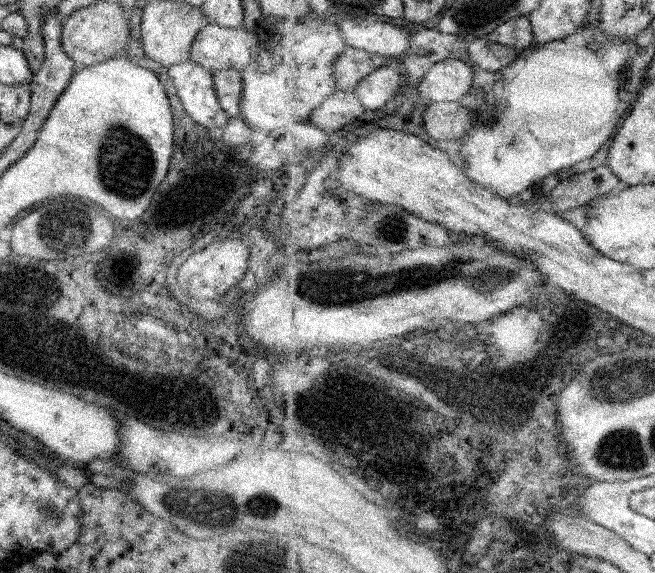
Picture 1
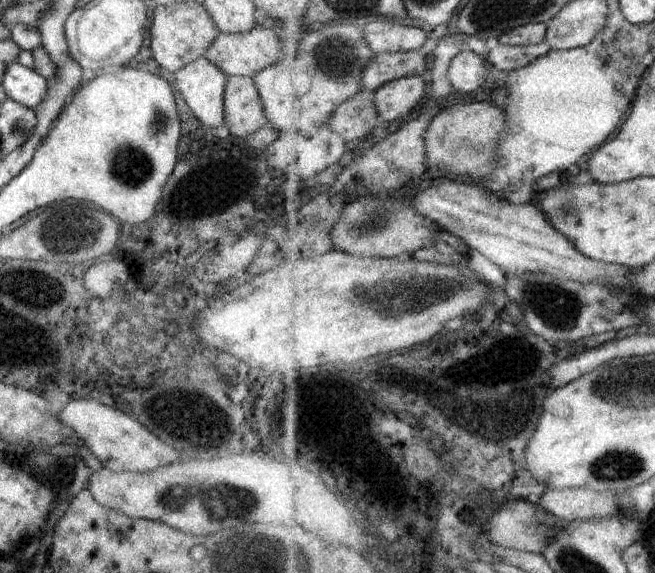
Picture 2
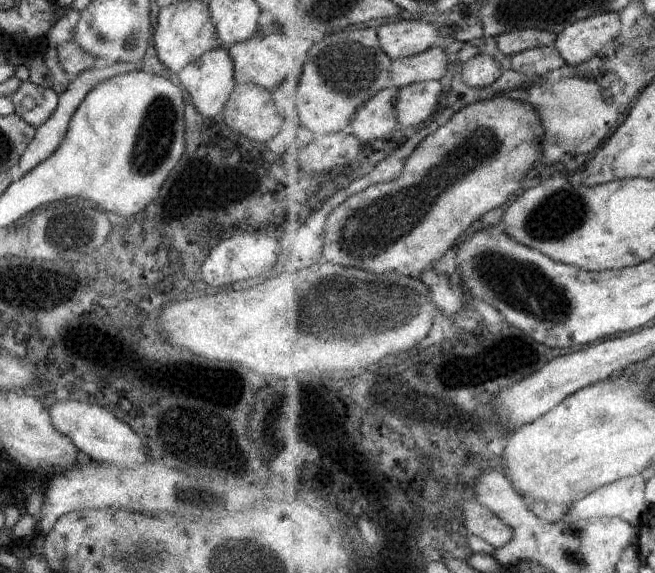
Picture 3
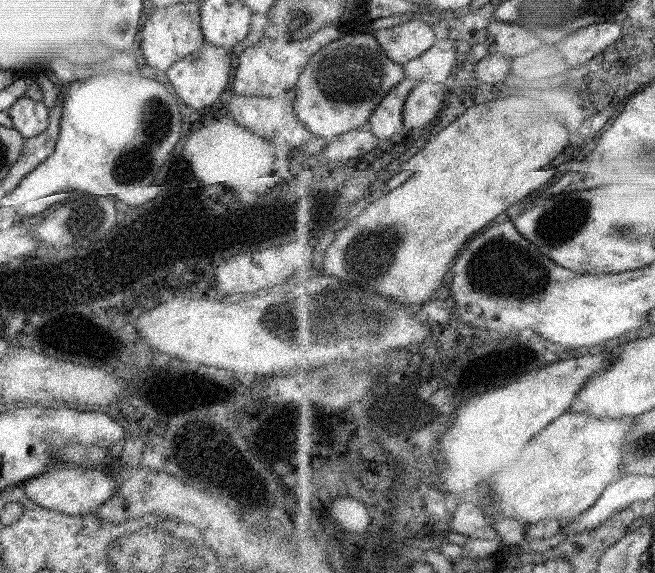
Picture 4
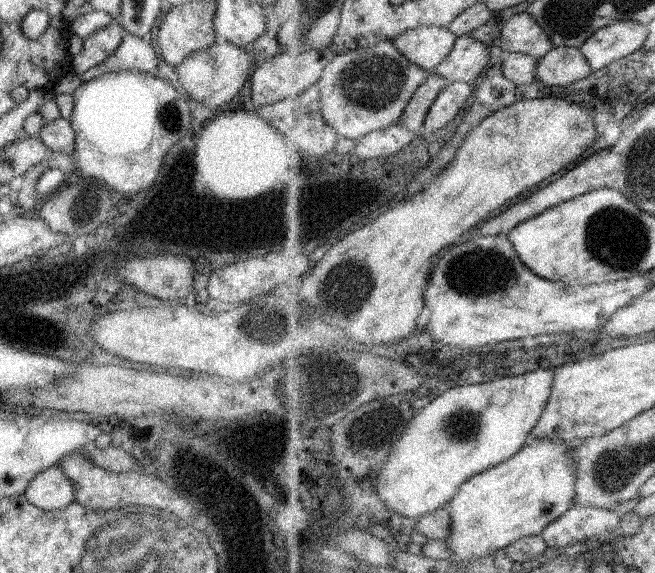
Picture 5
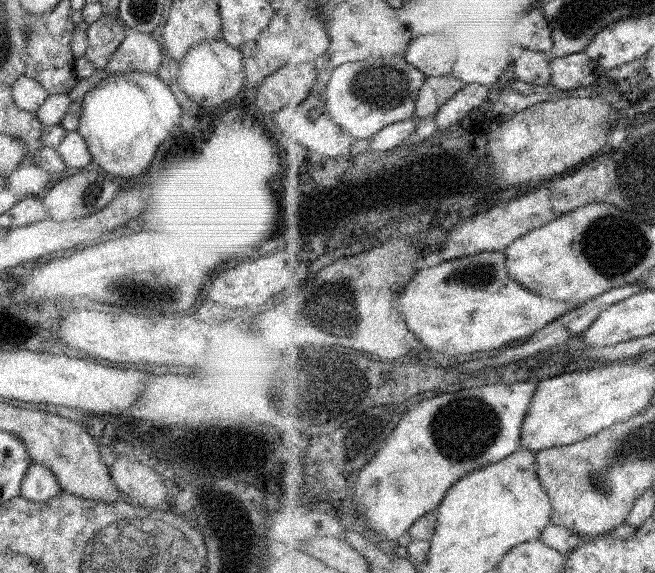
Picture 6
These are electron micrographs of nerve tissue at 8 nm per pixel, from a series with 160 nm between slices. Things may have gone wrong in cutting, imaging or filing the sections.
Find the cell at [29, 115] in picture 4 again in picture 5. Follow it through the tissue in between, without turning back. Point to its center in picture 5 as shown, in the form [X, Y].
[57, 135]

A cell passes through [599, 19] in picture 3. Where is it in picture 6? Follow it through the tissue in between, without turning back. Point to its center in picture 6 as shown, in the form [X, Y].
[628, 40]

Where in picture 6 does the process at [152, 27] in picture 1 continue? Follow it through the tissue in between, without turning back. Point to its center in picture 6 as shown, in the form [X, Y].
[196, 19]

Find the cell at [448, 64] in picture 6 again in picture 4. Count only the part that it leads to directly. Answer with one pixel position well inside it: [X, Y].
[410, 40]

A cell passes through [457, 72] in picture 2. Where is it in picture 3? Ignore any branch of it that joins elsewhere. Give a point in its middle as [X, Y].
[483, 71]

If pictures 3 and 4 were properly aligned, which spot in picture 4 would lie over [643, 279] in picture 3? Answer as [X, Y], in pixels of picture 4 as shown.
[654, 279]

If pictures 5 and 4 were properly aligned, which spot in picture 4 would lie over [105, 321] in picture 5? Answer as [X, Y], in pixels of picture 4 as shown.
[116, 321]

